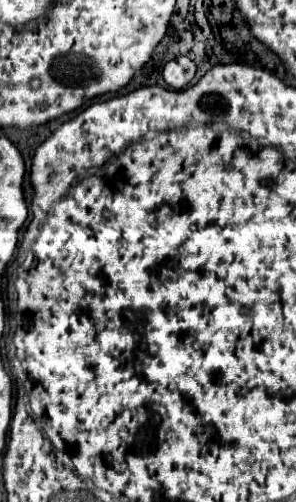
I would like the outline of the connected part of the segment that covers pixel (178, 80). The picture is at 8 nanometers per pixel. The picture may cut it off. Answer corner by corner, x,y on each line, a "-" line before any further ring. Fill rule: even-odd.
180,55
172,61
168,61
162,69
162,77
166,81
166,85
174,91
180,91
184,89
192,79
194,79
194,73
196,73
196,65
190,57
186,55

